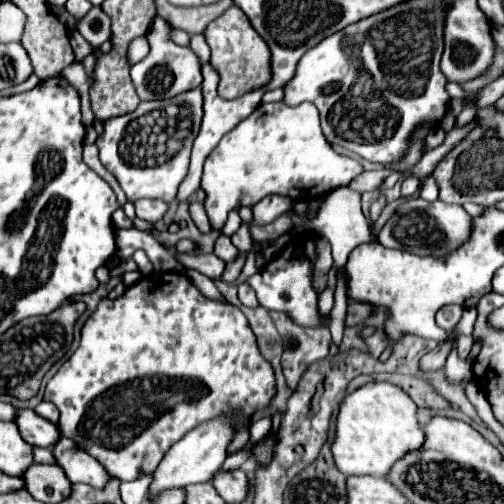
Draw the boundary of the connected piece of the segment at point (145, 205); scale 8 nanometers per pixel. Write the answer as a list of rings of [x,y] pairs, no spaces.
[[[135,200],[133,206],[135,206],[137,218],[147,222],[157,222],[167,212],[167,204],[161,200]]]

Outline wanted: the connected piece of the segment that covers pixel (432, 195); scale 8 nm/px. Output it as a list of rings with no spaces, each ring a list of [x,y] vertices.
[[[431,176],[421,182],[421,192],[419,192],[419,196],[421,196],[423,200],[427,200],[427,202],[435,202],[435,200],[437,200],[437,184],[435,184],[435,180],[433,180]]]

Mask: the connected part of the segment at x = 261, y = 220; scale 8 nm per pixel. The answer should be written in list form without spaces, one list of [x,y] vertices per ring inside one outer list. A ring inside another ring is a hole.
[[[265,196],[253,206],[253,220],[249,226],[265,226],[269,224],[269,220],[276,220],[292,207],[293,200],[287,196]]]

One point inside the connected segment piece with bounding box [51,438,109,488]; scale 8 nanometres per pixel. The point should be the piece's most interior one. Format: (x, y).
(79, 467)

